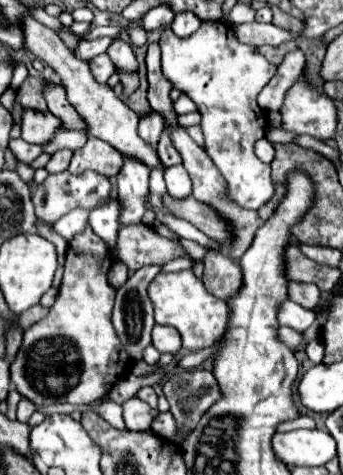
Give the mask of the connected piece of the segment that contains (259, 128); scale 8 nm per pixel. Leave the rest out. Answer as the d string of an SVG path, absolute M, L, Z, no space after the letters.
M221 20L203 22L201 28L187 38L179 38L173 34L171 28L165 28L159 46L161 46L163 76L173 84L173 88L179 88L183 94L187 94L199 108L201 128L205 136L205 152L225 178L229 186L229 198L243 208L259 210L273 198L275 188L271 180L271 166L263 164L254 152L254 144L265 136L268 126L267 114L257 104L257 94L273 78L275 66L263 54L259 54L255 46L241 44L231 26L227 26Z

